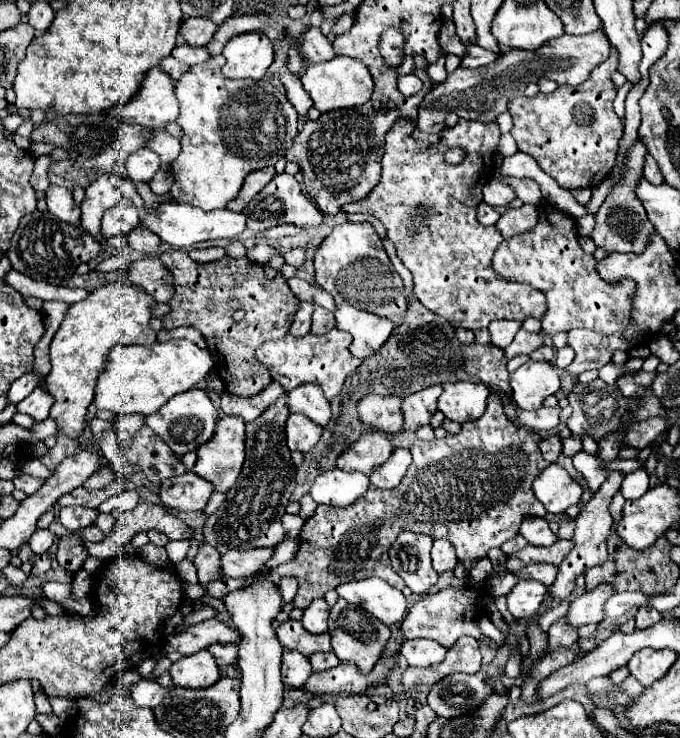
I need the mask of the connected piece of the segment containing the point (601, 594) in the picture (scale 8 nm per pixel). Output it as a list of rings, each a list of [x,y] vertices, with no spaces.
[[[599,585],[595,587],[593,591],[587,591],[583,593],[581,597],[577,597],[573,603],[571,603],[571,609],[569,609],[569,621],[575,625],[575,627],[581,627],[585,623],[599,623],[603,619],[603,613],[605,613],[605,603],[609,597],[615,595],[615,587],[613,585]]]

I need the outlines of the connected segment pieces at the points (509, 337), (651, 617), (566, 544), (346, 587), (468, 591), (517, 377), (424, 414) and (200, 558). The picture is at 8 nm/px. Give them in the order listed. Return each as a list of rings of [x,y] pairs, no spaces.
[[[511,319],[493,321],[493,323],[489,325],[489,331],[491,331],[491,343],[493,343],[495,347],[505,349],[505,347],[513,341],[515,333],[517,333],[521,327],[523,327],[523,323],[511,321]]]
[[[639,607],[635,621],[637,621],[637,629],[647,629],[647,627],[661,621],[661,613],[657,609],[651,609],[651,607]]]
[[[557,539],[555,545],[551,545],[551,547],[527,545],[527,549],[521,549],[519,553],[513,553],[511,557],[507,557],[507,569],[515,571],[515,569],[521,569],[523,565],[531,565],[531,563],[559,565],[567,557],[569,549],[571,549],[571,541],[567,541],[567,539]]]
[[[379,577],[343,583],[337,587],[337,593],[347,603],[359,605],[359,609],[369,611],[389,627],[401,623],[403,615],[407,613],[407,601],[403,593]]]
[[[467,585],[463,589],[453,589],[447,587],[435,595],[427,595],[425,599],[421,599],[419,603],[415,603],[411,607],[411,611],[407,613],[405,621],[403,621],[403,639],[433,639],[443,647],[451,647],[459,637],[469,635],[475,639],[481,639],[483,633],[477,629],[475,625],[475,617],[479,615],[477,609],[483,609],[481,603],[481,595],[485,593],[485,587],[477,587],[477,585]]]
[[[527,361],[515,373],[511,373],[513,401],[521,409],[539,409],[545,397],[555,395],[559,387],[559,371],[545,361]]]
[[[431,385],[403,399],[403,431],[417,431],[419,427],[429,423],[429,419],[437,411],[437,397],[441,395],[441,391],[441,385]]]
[[[201,543],[199,545],[199,553],[195,557],[195,567],[197,567],[197,577],[199,577],[199,583],[207,583],[215,577],[219,577],[219,553],[215,547],[207,545],[207,543]]]

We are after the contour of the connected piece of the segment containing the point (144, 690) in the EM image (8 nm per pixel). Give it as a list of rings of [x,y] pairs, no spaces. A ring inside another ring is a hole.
[[[141,679],[139,683],[131,685],[131,701],[135,707],[155,707],[163,701],[165,693],[169,689],[161,687],[157,681],[147,681],[147,679]]]

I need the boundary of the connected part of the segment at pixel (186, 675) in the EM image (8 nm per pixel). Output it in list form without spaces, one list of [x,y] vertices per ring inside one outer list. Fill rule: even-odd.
[[[199,651],[195,655],[183,657],[177,663],[173,663],[169,675],[173,677],[173,683],[179,687],[205,689],[219,679],[219,667],[215,665],[211,653]]]

